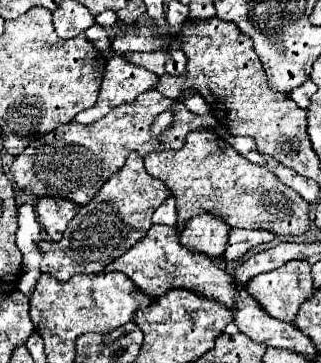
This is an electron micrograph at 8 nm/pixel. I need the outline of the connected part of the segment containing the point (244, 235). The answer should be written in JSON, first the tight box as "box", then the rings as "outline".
{"box":[223,228,275,262],"outline":[[[231,228],[223,260],[225,262],[235,262],[243,254],[247,254],[251,248],[255,248],[257,244],[271,242],[273,238],[275,238],[273,232],[257,232],[257,230],[237,230],[237,228]]]}

